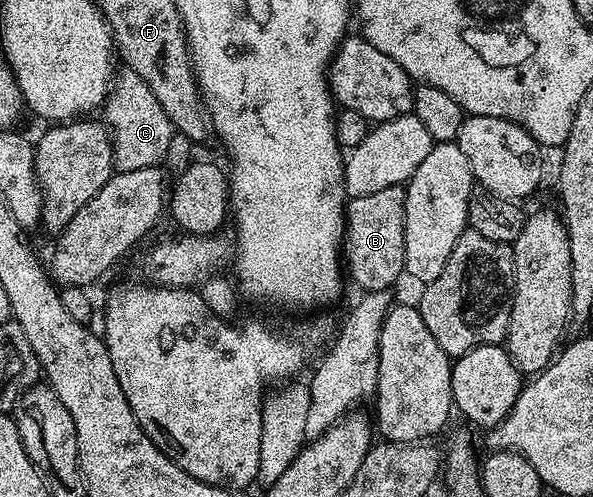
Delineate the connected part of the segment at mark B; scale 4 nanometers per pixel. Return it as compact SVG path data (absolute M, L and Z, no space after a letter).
M395 186L378 190L357 198L348 198L347 226L343 229L341 259L346 274L360 288L360 292L384 291L394 288L394 283L405 275L405 197L406 186Z

